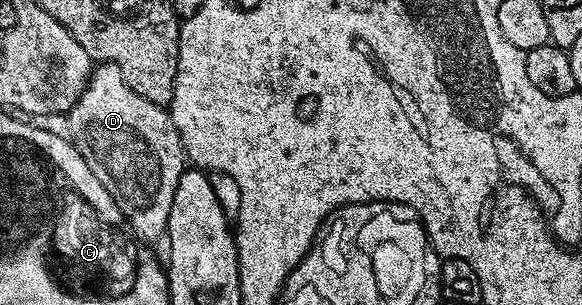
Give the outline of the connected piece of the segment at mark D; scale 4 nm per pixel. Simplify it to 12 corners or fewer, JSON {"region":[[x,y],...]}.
{"region":[[117,66],[67,137],[145,244],[164,239],[185,145]]}

